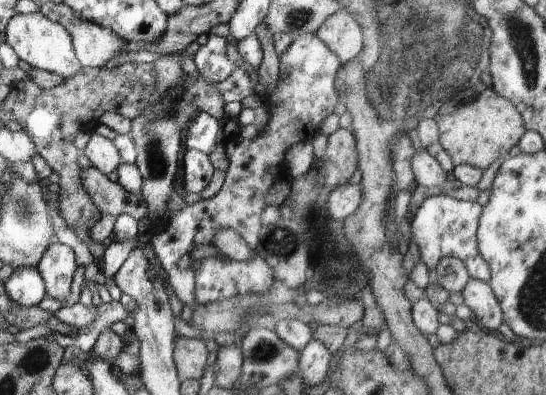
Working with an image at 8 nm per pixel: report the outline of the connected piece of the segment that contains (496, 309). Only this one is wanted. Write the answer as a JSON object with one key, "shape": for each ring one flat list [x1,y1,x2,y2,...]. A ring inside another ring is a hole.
{"shape":[[471,278,461,292,464,297,463,304,474,312,474,320,484,330,498,332,505,317,501,303,490,284]]}

